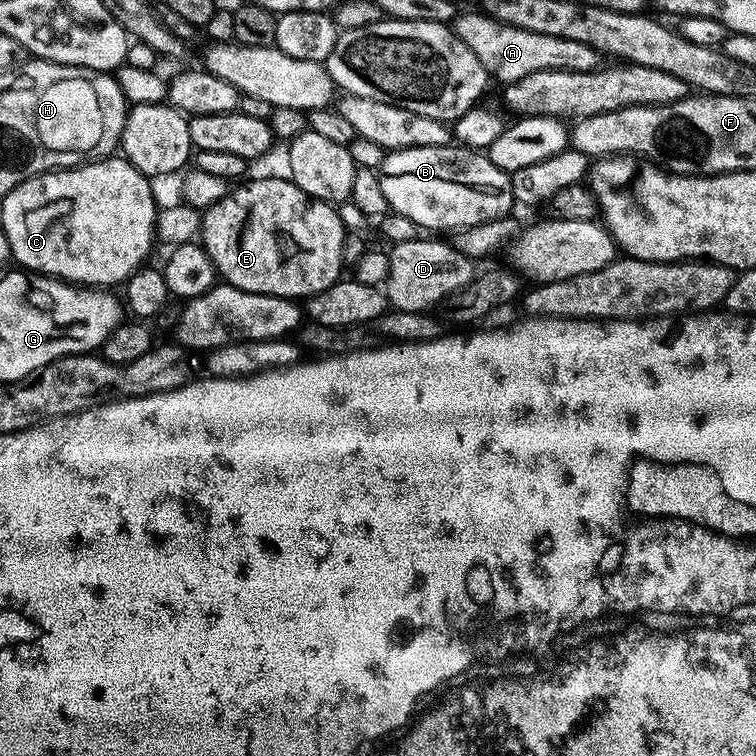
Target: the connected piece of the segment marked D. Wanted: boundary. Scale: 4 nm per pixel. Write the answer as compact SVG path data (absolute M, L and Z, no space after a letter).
M417 238L412 241L404 241L401 244L393 243L388 257L390 258L390 274L386 278L383 290L388 298L388 303L397 312L428 312L432 307L443 305L447 296L452 296L458 290L462 290L470 281L478 275L477 265L466 254L459 252L447 239L432 238L436 240L424 240Z

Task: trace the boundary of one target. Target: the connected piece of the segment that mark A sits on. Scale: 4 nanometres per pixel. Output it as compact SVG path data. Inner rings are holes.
M461 11L454 21L454 31L470 50L474 50L474 58L482 62L489 77L501 80L504 86L515 80L526 78L526 74L534 74L538 70L574 70L589 72L601 63L601 53L594 51L586 42L574 42L571 38L550 38L550 34L534 34L530 30L515 28L509 24L500 24L483 11Z

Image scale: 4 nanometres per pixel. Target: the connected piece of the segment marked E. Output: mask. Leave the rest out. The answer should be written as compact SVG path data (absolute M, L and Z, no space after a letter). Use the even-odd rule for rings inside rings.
M262 178L237 183L224 198L203 209L198 240L214 262L223 283L254 294L284 296L287 300L299 301L326 290L334 281L341 279L340 270L345 267L345 235L346 229L333 205L307 196L291 180Z

